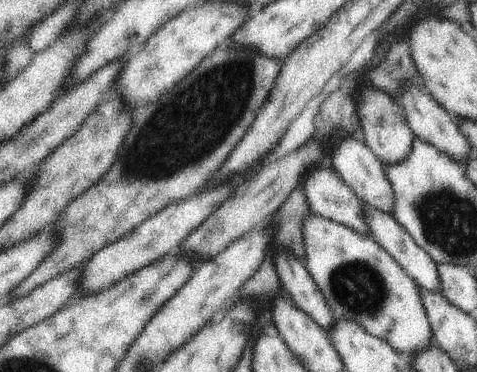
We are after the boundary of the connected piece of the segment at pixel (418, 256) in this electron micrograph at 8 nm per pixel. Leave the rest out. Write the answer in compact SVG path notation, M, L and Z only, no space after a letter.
M361 200L361 208L363 208L363 218L367 220L369 224L369 235L381 248L385 249L385 252L389 256L395 258L395 262L415 280L419 288L423 290L429 290L429 292L441 291L441 280L439 280L439 270L437 270L437 263L433 260L432 256L429 256L425 250L421 250L410 234L407 234L407 230L400 224L397 224L395 218L391 218L389 214L385 214L383 210L379 208L373 208L369 206L367 202Z

